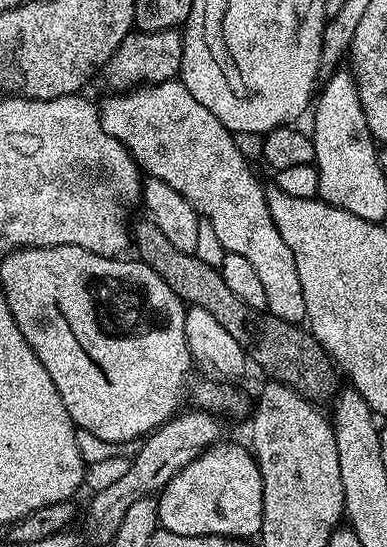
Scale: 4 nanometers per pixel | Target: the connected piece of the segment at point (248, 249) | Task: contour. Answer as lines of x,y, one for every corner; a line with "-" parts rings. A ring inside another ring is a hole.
177,79
165,81
163,84
140,86
132,91
117,91
109,96
113,97
107,98
99,105
103,131
123,143
149,177
175,187
179,195
183,195
197,208
202,218
210,220
226,253
243,255
254,265
267,295
265,309
268,312
279,319
304,322
303,283
299,283
299,267
295,267
295,255
291,255
291,247
283,243
283,235
279,235
271,219
271,211
265,198
266,186
261,186
256,175
248,169
249,165
234,134
211,111
203,107

